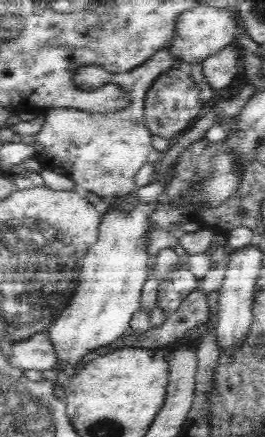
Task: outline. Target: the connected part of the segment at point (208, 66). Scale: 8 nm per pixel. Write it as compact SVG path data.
M237 45L223 48L206 57L203 62L203 75L210 84L210 91L225 90L239 73L240 48Z

